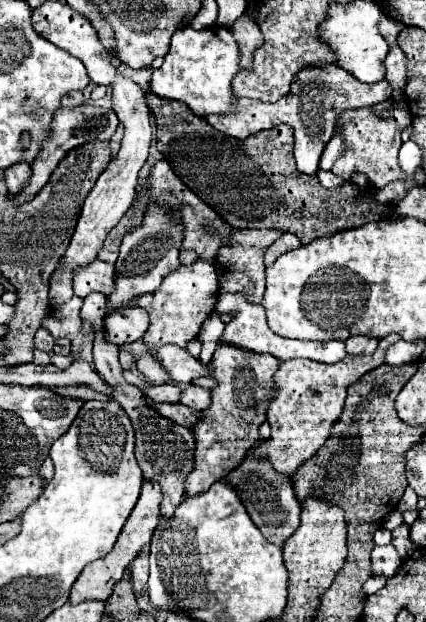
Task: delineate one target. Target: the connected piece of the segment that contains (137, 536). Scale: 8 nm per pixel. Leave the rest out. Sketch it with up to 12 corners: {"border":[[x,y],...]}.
{"border":[[144,481],[114,549],[84,567],[70,601],[106,601],[160,521],[162,489]]}

